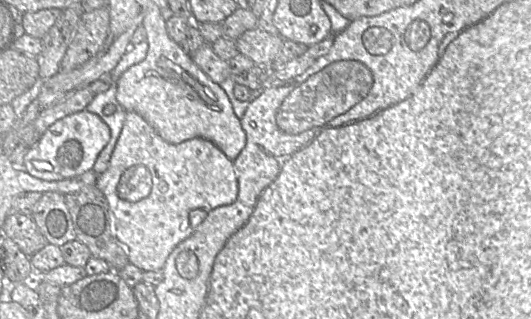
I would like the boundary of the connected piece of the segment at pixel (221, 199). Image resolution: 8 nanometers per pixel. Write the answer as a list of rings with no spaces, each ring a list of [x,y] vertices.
[[[127,112],[123,128],[111,155],[108,168],[100,174],[96,181],[97,188],[103,193],[114,215],[114,235],[124,244],[129,257],[129,263],[143,271],[159,271],[163,269],[165,262],[174,248],[188,238],[193,228],[190,225],[189,215],[192,210],[202,209],[211,211],[223,205],[234,203],[238,197],[238,181],[233,161],[231,161],[215,144],[204,138],[193,138],[179,144],[171,144],[164,141],[157,132],[140,115],[135,112]]]

